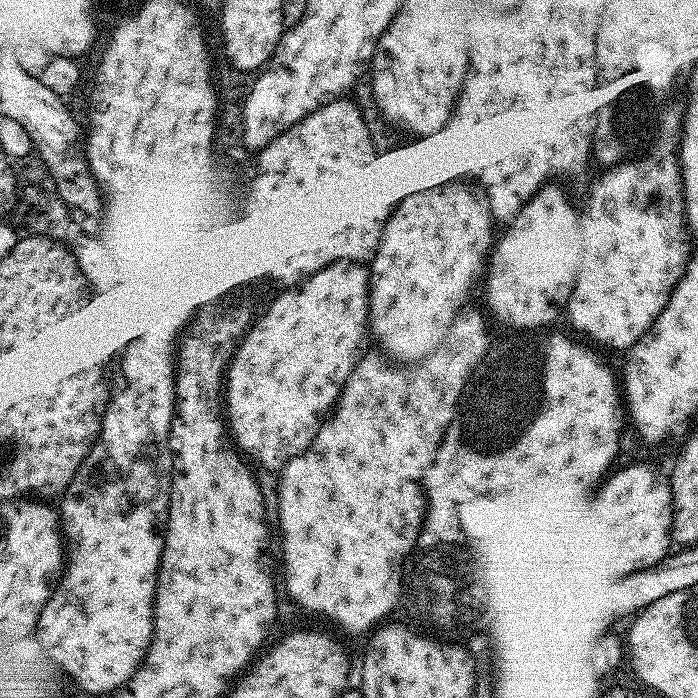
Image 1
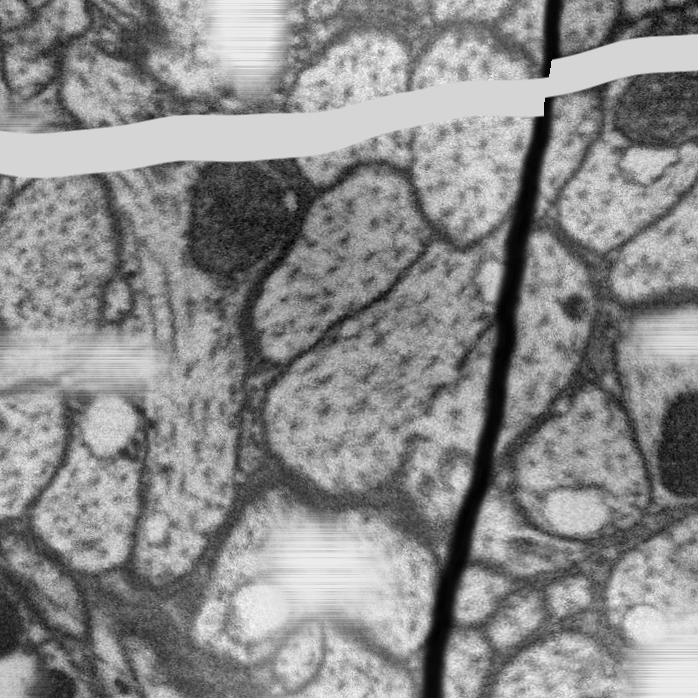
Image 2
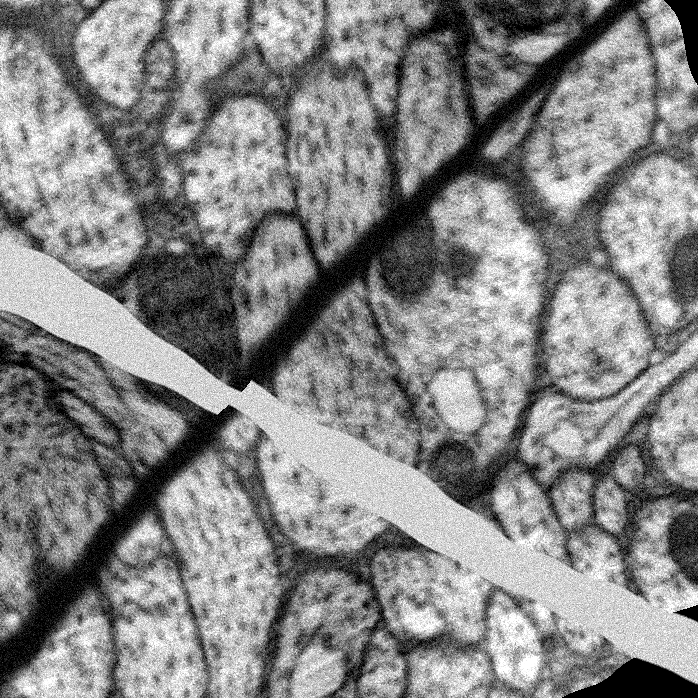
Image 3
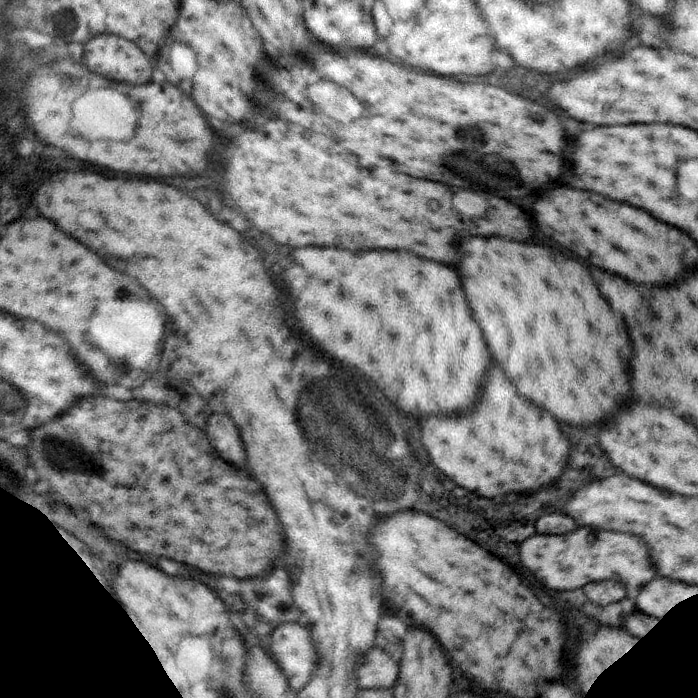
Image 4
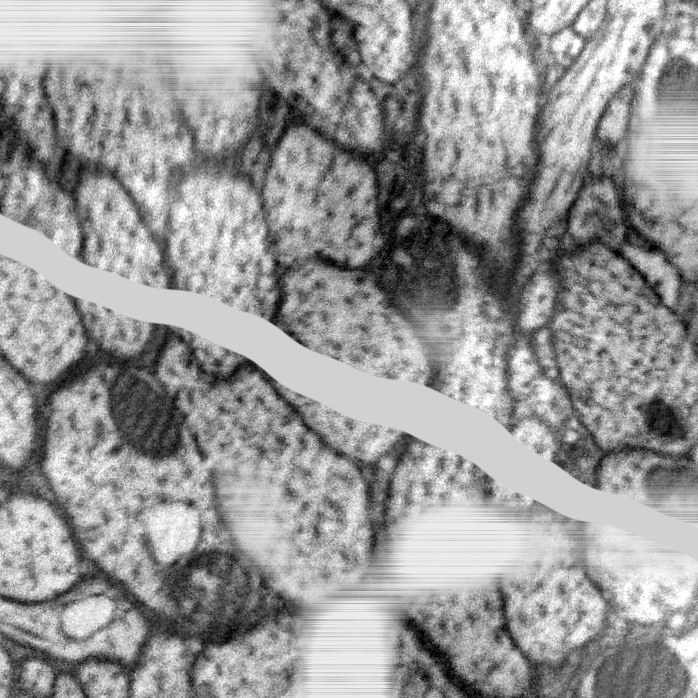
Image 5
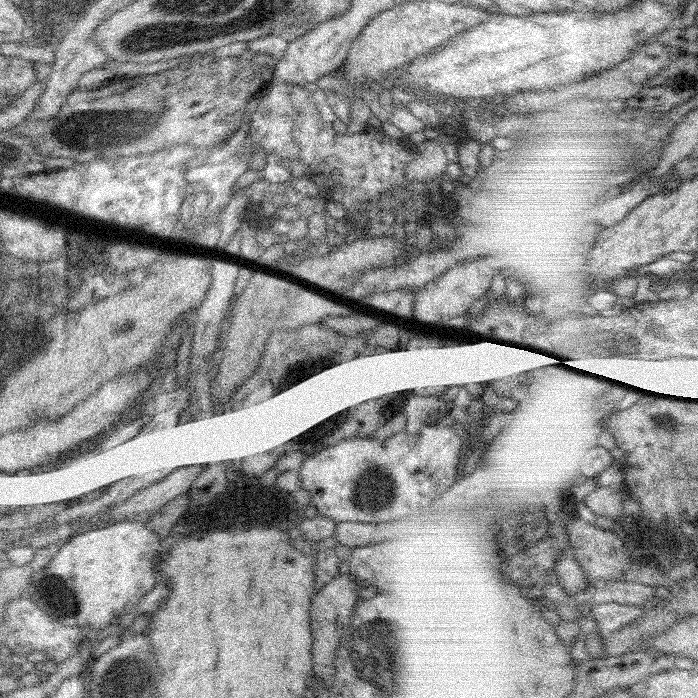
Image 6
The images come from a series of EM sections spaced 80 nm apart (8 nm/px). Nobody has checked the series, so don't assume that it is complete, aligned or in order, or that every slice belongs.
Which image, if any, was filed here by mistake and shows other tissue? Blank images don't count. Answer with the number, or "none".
6

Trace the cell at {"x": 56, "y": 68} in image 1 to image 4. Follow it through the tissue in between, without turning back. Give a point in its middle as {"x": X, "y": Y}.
{"x": 377, "y": 669}

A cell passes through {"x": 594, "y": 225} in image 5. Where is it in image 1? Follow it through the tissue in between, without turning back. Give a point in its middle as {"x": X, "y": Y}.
{"x": 42, "y": 212}

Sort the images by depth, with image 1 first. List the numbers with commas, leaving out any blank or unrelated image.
1, 5, 3, 4, 2

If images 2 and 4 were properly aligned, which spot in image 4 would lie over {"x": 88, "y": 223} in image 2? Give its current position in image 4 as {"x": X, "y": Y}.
{"x": 258, "y": 514}

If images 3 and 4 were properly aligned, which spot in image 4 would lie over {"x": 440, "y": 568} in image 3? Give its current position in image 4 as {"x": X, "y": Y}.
{"x": 225, "y": 49}

